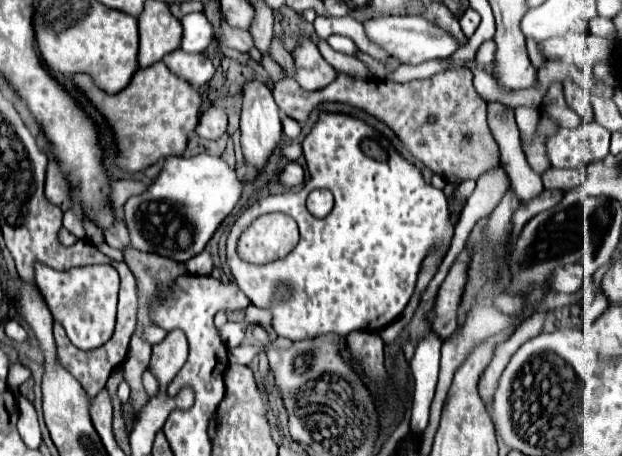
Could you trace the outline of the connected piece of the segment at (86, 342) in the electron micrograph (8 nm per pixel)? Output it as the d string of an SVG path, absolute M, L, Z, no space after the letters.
M35 263L35 285L45 297L53 319L63 325L71 343L79 349L97 349L107 343L115 329L119 275L111 265L87 265L71 271L55 271L47 265Z

